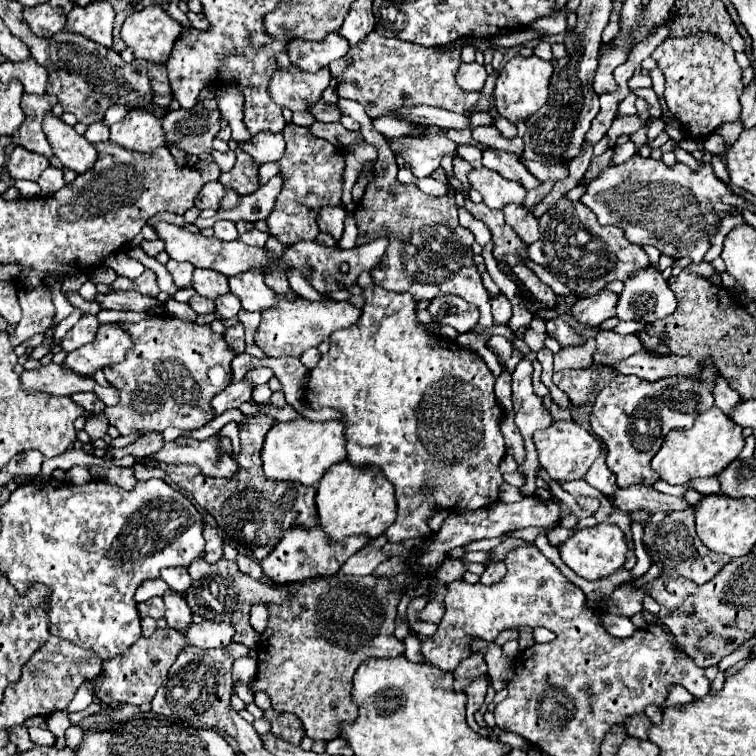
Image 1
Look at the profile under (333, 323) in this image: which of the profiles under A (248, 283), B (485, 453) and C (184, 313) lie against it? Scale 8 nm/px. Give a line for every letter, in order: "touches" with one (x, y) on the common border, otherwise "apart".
A: touches (271, 307)
B: touches (346, 327)
C: apart

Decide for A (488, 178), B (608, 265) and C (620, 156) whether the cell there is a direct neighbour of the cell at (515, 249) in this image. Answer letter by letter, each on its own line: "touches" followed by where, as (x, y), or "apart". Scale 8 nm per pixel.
A: touches (491, 207)
B: touches (526, 252)
C: apart

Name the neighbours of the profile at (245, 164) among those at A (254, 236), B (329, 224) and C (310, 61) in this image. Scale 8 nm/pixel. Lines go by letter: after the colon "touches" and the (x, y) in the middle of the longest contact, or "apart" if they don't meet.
A: apart
B: apart
C: apart

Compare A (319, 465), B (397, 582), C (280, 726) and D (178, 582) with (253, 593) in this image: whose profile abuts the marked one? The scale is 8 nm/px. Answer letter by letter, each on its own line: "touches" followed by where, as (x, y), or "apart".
A: apart
B: touches (284, 600)
C: apart
D: touches (190, 577)

